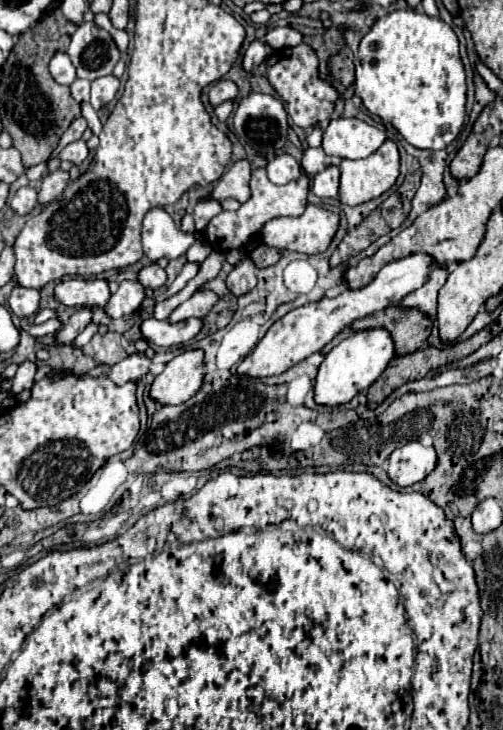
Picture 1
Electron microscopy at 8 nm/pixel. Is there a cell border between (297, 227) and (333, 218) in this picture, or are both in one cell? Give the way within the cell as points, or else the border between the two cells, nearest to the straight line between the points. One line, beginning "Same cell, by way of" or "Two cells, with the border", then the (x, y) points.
Same cell, by way of (319, 224)

